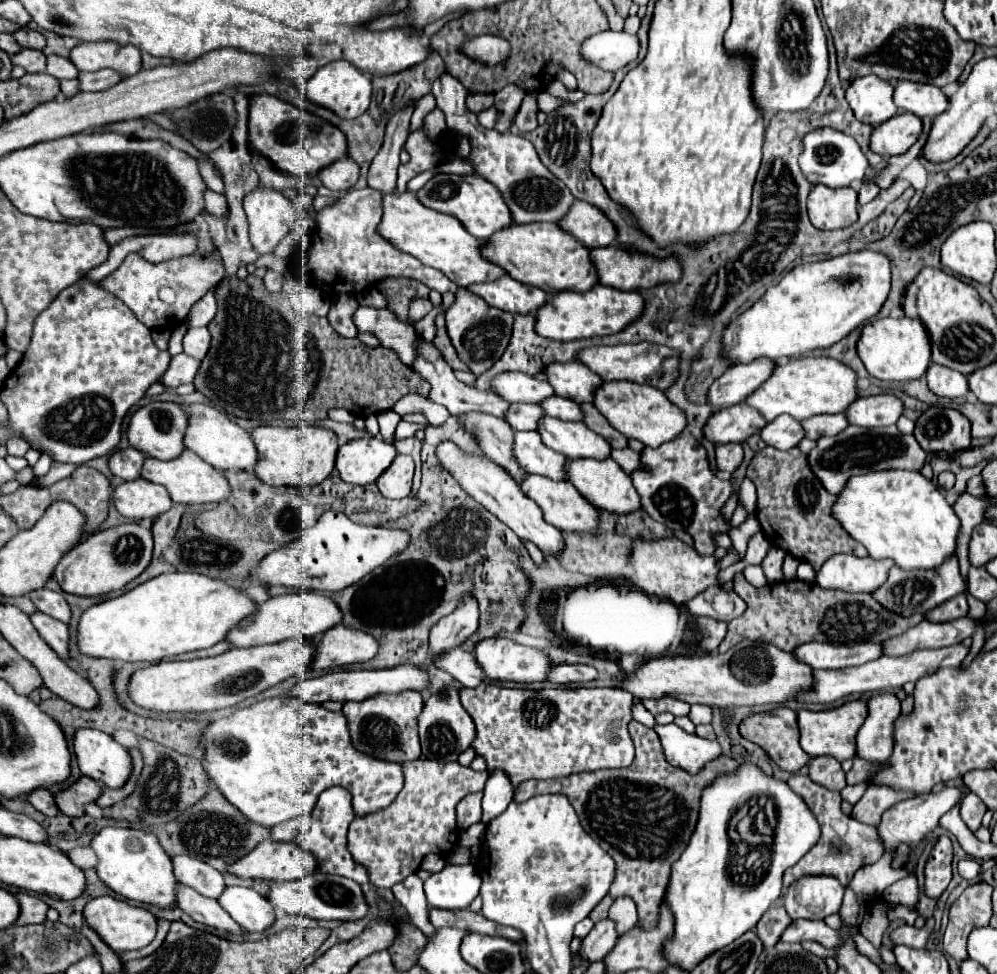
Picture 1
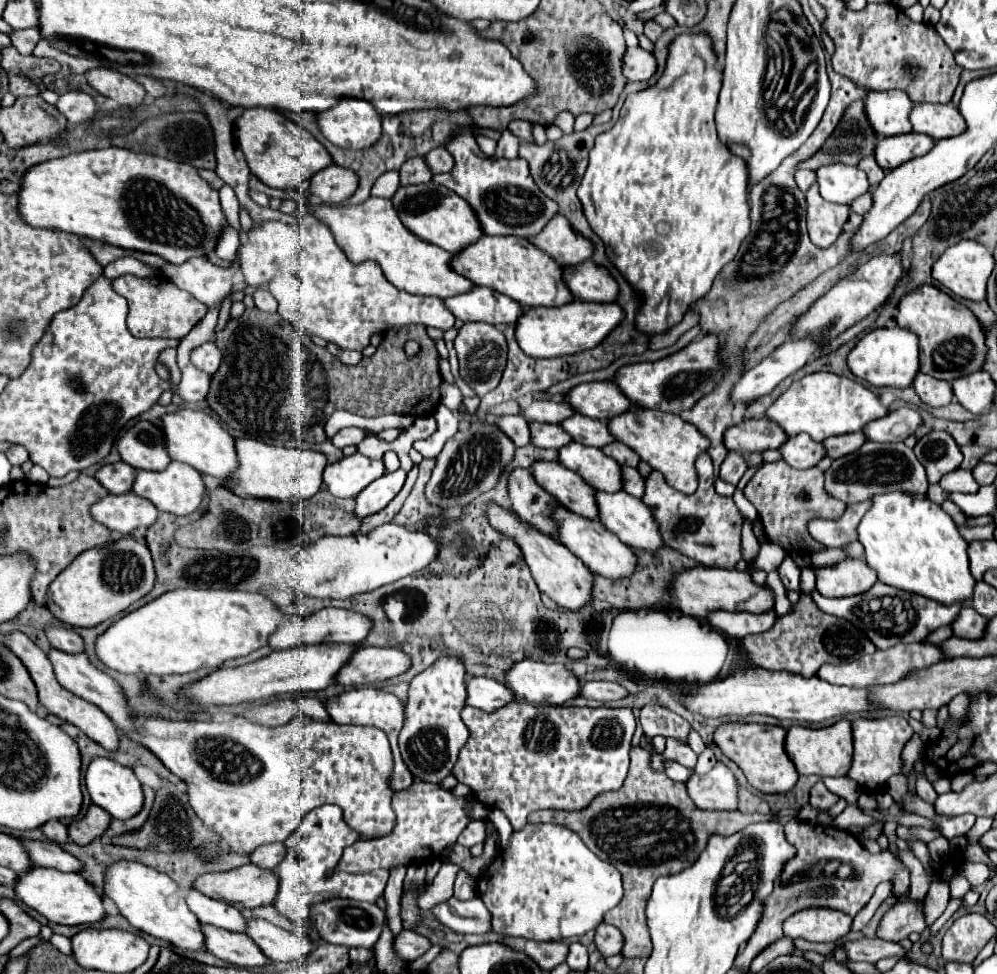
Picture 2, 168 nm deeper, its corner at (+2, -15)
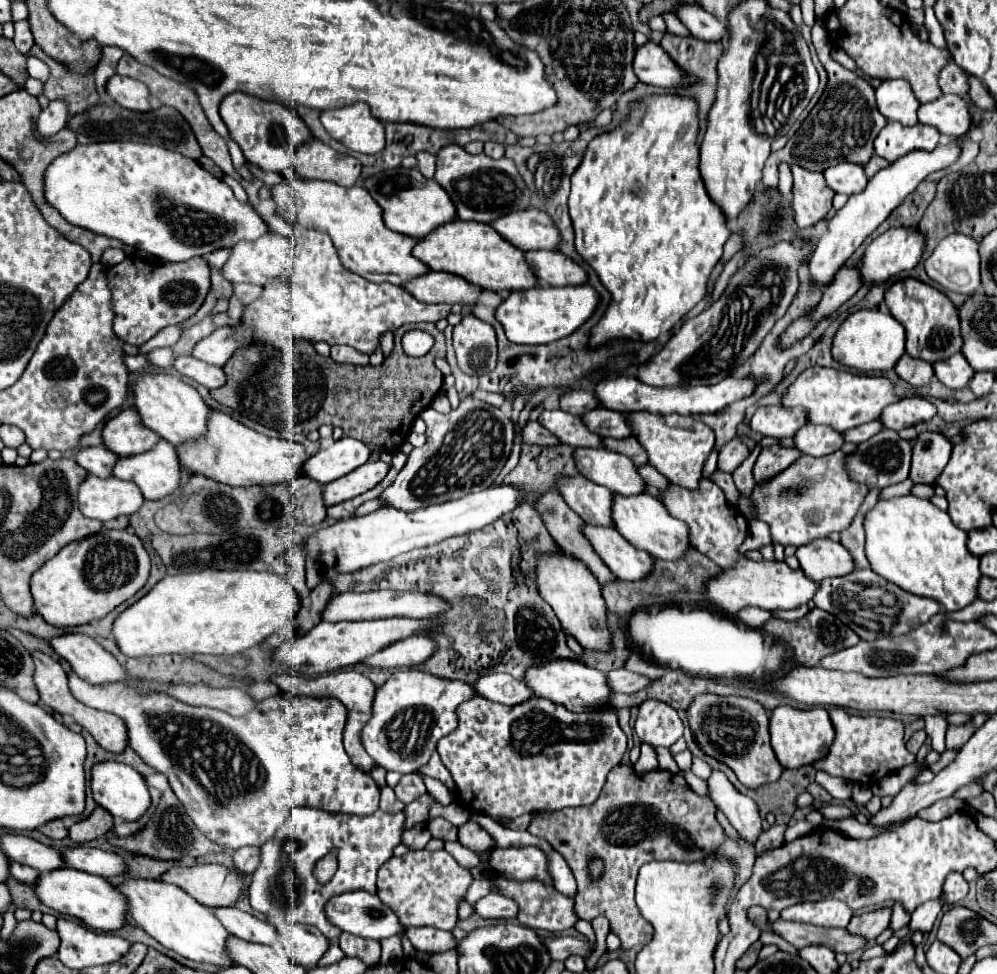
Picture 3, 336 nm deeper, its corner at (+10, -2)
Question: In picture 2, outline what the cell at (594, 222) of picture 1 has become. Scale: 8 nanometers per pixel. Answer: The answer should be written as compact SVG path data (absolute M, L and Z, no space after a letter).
M556 215L542 231L540 235L530 239L536 247L546 251L554 261L560 265L576 265L584 263L592 257L594 245L590 239L586 239L582 233L578 233L564 215Z

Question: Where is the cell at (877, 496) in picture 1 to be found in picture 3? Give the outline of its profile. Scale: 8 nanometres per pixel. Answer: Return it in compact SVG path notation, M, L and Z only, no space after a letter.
M912 494L880 500L864 520L866 528L866 556L876 574L900 586L902 590L932 598L946 612L966 608L978 598L980 568L966 542L968 534L954 526L950 516L932 502Z

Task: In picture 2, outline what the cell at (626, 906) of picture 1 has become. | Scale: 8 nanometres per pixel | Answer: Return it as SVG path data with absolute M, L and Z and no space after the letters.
M600 923L598 929L596 929L596 937L594 937L594 943L598 947L598 951L604 955L604 957L610 957L610 955L618 955L622 953L622 935L620 935L620 929L612 927L612 925L606 925L606 923Z

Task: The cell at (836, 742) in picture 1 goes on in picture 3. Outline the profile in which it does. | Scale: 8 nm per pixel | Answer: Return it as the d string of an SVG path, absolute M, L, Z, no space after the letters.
M778 706L770 716L770 738L778 762L784 768L800 768L820 760L828 752L828 746L834 740L834 726L824 708L796 710L792 706Z

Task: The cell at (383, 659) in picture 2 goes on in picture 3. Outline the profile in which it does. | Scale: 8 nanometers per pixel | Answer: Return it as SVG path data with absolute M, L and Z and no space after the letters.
M406 638L396 642L368 660L364 660L372 668L418 668L436 652L436 642L430 638Z

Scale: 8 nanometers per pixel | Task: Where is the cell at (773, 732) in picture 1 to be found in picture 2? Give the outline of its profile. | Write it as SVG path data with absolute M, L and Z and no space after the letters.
M724 723L714 733L716 745L728 755L732 761L740 765L750 785L764 793L786 793L798 781L798 771L790 761L784 741L786 729L778 725L756 725L756 723Z

